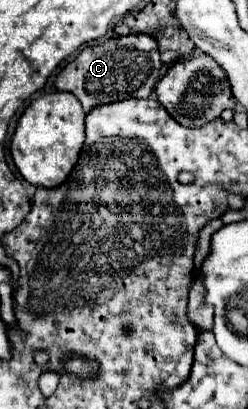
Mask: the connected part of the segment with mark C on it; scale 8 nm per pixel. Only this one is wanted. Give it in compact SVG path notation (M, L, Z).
M143 33L113 37L101 45L83 49L79 57L57 75L55 87L57 91L73 93L81 101L85 113L89 113L93 107L103 103L117 103L131 97L147 99L159 79L159 71L161 61L155 39Z

